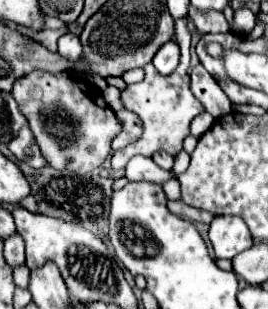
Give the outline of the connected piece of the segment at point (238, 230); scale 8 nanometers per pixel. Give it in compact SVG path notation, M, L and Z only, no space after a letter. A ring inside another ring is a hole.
M220 215L210 223L210 243L218 259L232 259L252 247L252 235L246 223L236 215Z

